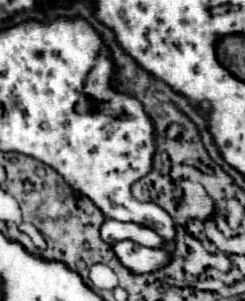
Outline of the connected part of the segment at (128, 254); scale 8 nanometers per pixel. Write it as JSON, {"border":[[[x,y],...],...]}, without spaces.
{"border":[[[116,243],[112,245],[112,251],[118,257],[118,261],[136,275],[154,273],[166,267],[172,257],[172,251],[168,247],[150,249],[150,247],[140,247],[138,243]]]}

